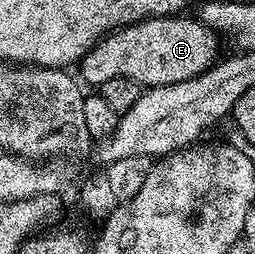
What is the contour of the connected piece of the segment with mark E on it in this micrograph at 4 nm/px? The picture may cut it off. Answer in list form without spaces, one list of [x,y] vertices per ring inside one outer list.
[[[166,17],[164,19],[144,19],[129,27],[119,27],[109,35],[104,35],[90,51],[82,57],[80,78],[86,84],[100,85],[112,79],[130,79],[142,89],[175,85],[191,77],[199,77],[218,62],[216,31],[206,27],[200,18]]]

